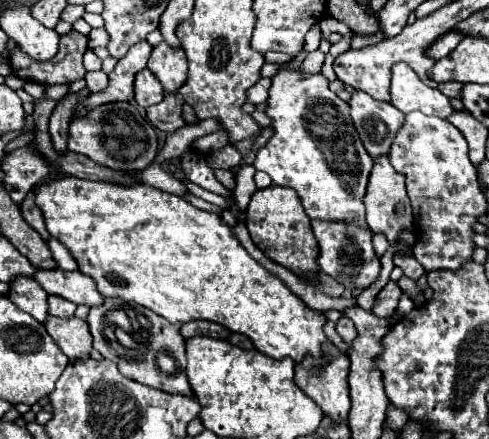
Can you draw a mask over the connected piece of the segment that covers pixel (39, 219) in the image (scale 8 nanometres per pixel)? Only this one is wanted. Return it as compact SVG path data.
M34 190L24 198L24 202L22 202L22 206L20 206L20 210L22 210L22 216L24 216L24 220L30 224L30 226L34 226L36 228L36 232L46 240L50 234L48 234L48 230L46 230L46 224L44 224L44 216L42 216L42 210L34 204Z

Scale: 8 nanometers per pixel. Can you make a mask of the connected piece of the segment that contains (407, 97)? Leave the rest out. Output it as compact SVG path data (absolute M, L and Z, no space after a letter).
M398 62L392 66L390 82L392 106L396 106L400 112L408 114L412 110L418 110L426 116L438 118L446 118L452 114L450 100L440 90L426 86L406 62Z

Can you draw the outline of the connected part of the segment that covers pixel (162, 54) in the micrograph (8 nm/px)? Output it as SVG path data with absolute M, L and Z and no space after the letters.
M160 42L158 46L154 46L150 54L148 70L162 82L164 90L176 92L186 82L188 74L186 54L182 48L170 48L170 44Z

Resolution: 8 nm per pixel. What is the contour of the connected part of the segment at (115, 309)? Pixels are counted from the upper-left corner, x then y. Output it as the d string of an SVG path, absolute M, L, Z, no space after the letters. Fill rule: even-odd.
M106 298L102 306L90 308L86 322L94 336L94 348L106 360L112 360L126 378L168 394L192 396L192 390L186 380L186 350L184 350L184 338L180 336L180 324L170 324L166 318L138 304L128 304L120 298ZM160 352L174 358L176 362L174 374L166 374L160 370L156 362L156 356Z

